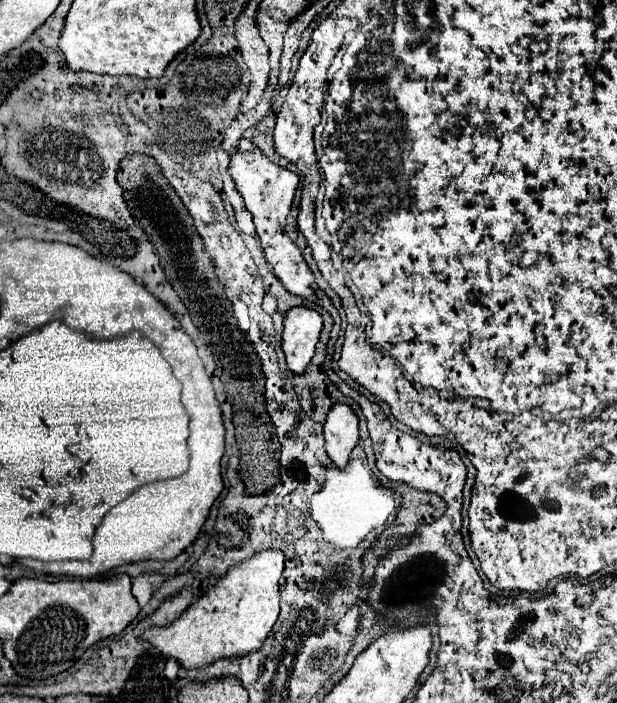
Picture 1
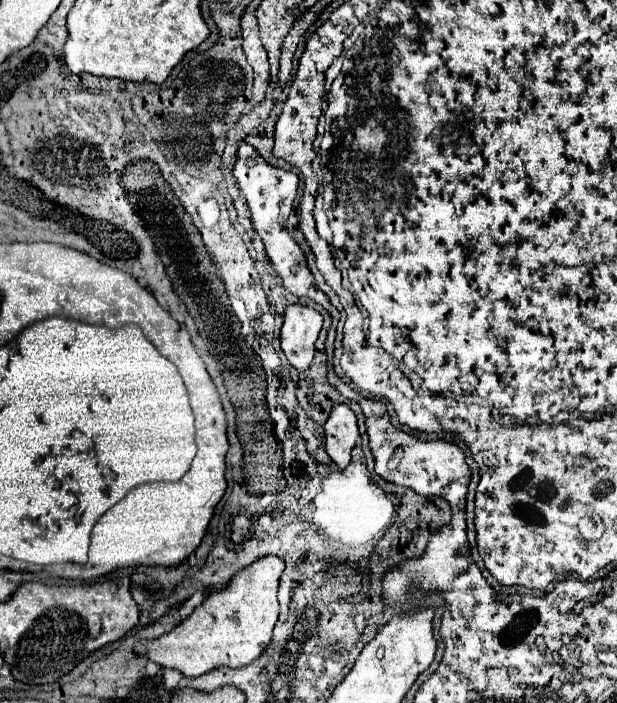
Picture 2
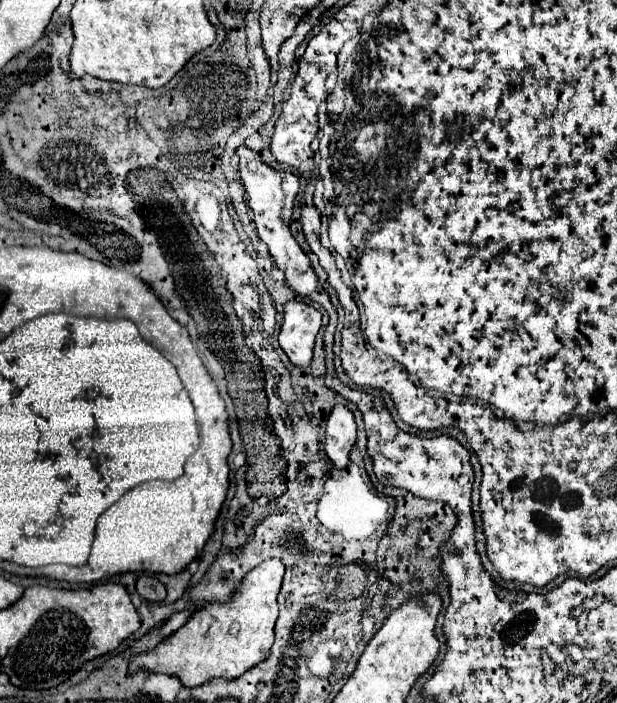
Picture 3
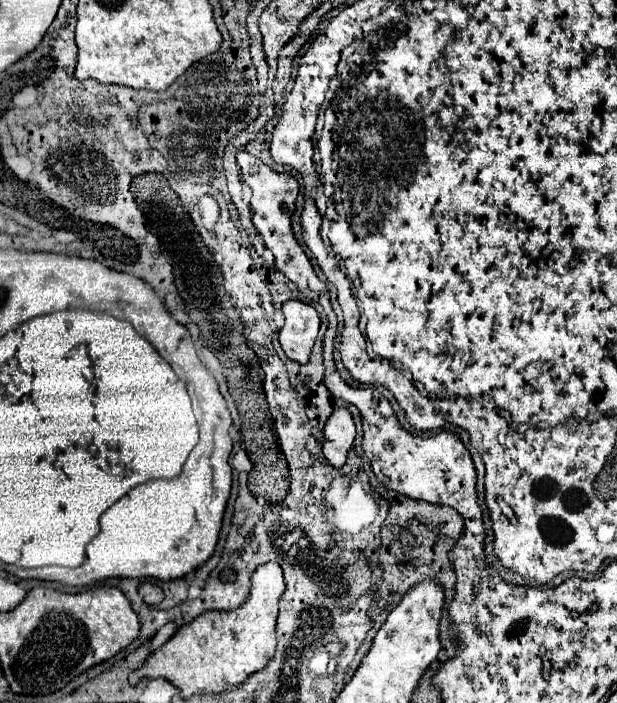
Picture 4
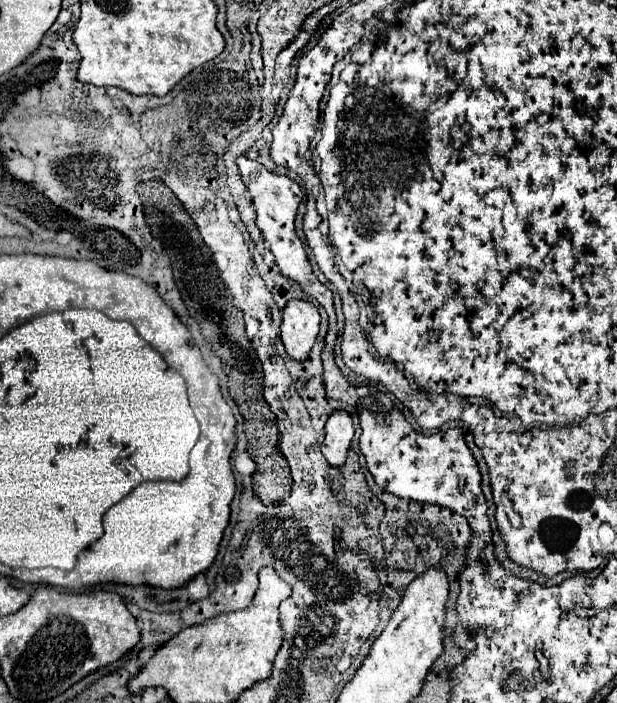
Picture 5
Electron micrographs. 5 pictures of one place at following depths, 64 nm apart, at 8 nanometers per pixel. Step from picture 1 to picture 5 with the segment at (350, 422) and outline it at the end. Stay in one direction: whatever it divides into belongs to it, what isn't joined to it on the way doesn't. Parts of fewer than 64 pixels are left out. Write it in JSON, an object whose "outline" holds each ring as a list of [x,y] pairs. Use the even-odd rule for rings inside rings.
{"outline":[[[336,410],[326,422],[326,438],[322,442],[322,454],[330,466],[342,466],[348,456],[348,448],[354,436],[352,418],[346,410]]]}

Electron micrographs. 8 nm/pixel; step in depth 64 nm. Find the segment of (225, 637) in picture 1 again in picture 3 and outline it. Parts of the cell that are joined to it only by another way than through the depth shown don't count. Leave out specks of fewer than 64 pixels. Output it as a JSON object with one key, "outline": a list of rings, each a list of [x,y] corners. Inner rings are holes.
{"outline":[[[270,558],[258,564],[244,576],[230,602],[212,602],[196,610],[182,628],[164,638],[154,650],[132,656],[130,670],[136,672],[146,668],[152,672],[176,674],[184,686],[198,686],[214,676],[238,678],[270,654],[278,618],[276,596],[280,592],[282,576],[284,564],[280,560]]]}

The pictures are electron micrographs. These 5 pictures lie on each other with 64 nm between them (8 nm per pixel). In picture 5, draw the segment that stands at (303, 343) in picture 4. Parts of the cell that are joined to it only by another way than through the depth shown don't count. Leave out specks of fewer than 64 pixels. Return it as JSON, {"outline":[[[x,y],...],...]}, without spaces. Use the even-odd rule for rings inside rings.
{"outline":[[[290,300],[282,310],[282,342],[290,358],[304,362],[316,342],[320,314],[306,300]]]}

